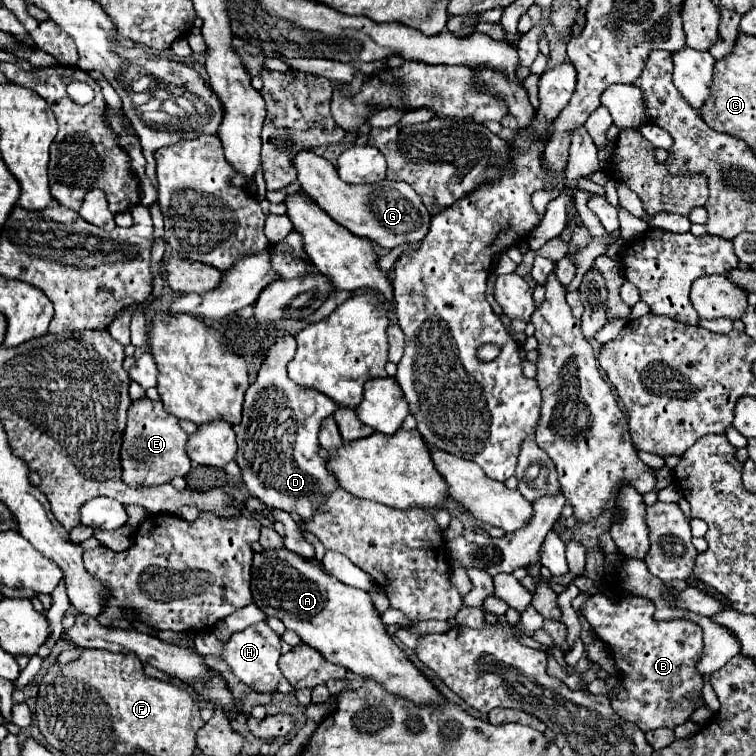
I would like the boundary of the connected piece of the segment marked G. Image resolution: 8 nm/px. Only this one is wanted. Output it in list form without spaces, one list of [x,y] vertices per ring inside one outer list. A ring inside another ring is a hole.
[[[300,149],[294,155],[294,169],[302,191],[310,195],[336,223],[350,229],[354,235],[368,237],[384,249],[394,249],[402,243],[418,243],[428,233],[430,213],[426,211],[420,197],[404,181],[382,179],[374,185],[348,185],[342,183],[336,167],[320,157],[314,149]]]

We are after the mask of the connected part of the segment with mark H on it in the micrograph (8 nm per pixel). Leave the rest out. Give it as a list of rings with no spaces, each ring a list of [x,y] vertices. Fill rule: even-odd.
[[[256,623],[246,627],[244,631],[236,631],[232,633],[232,637],[224,643],[220,639],[216,639],[212,633],[198,633],[194,637],[194,645],[196,651],[200,651],[202,655],[208,657],[216,657],[228,663],[230,671],[242,681],[246,683],[250,689],[258,691],[258,693],[274,693],[278,689],[278,681],[282,679],[282,673],[278,669],[278,659],[280,659],[280,635],[274,633],[266,623]]]

